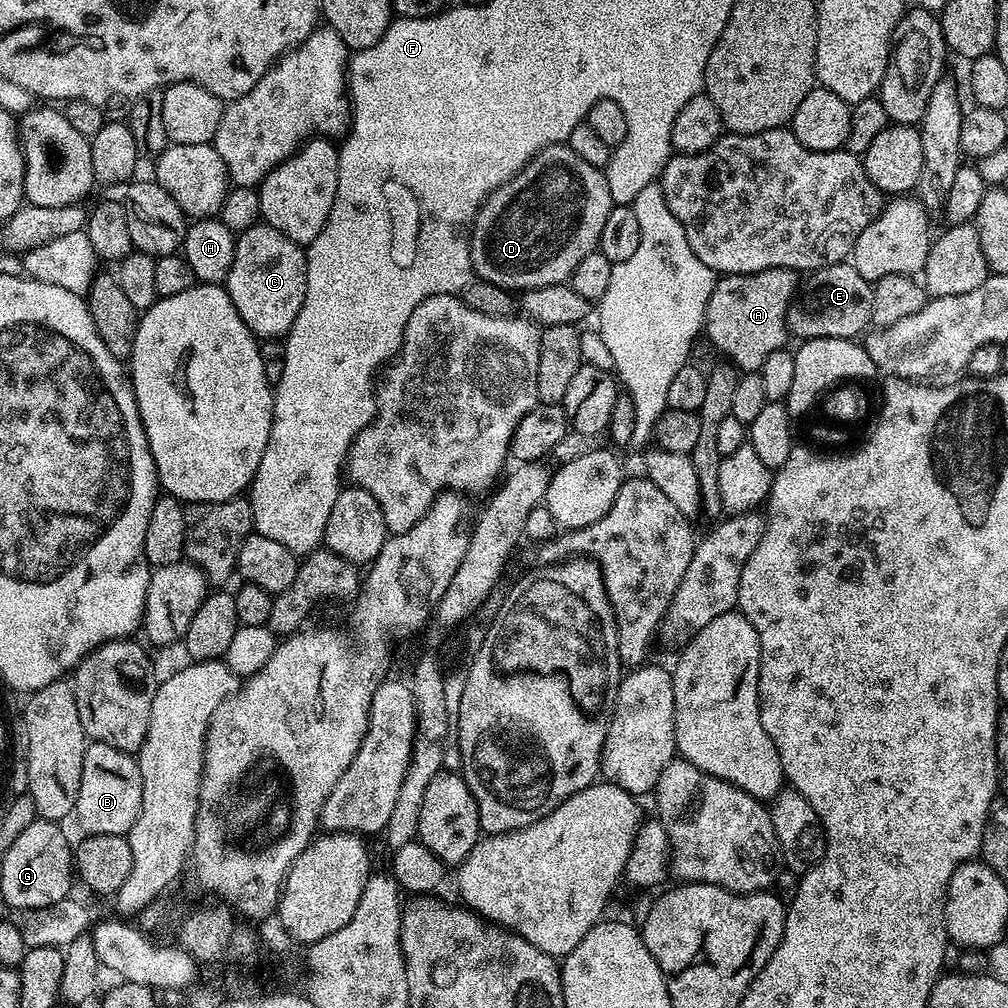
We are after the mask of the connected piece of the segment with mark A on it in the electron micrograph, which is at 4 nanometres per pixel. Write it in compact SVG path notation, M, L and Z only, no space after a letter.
M771 268L745 276L721 275L710 294L710 302L704 311L703 335L741 373L759 372L762 362L774 354L774 350L785 347L790 340L788 330L788 307L798 287L798 276L791 268Z

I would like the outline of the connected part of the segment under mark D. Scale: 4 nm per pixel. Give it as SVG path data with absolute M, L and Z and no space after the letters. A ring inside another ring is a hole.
M567 143L546 146L518 175L512 176L501 188L494 190L484 199L484 205L480 207L476 219L470 225L473 273L481 280L497 284L509 290L523 290L525 288L565 283L571 277L574 266L578 266L578 262L582 262L582 258L586 258L586 254L597 251L602 238L602 226L606 226L606 214L610 214L613 206L614 201L610 194L608 178L601 169L590 166L590 162L585 162L584 159L578 158L578 154L574 154L574 150L570 150Z

